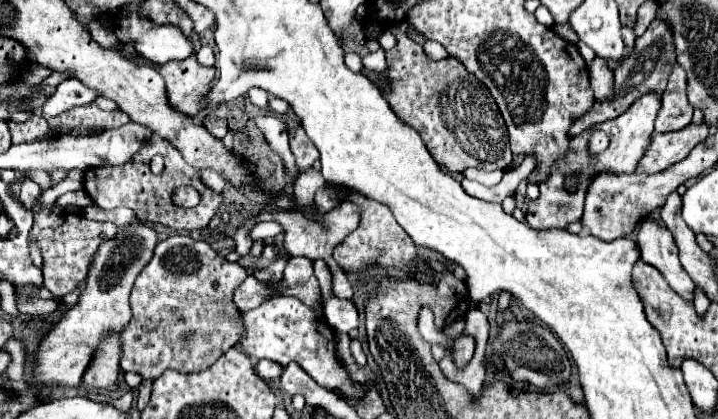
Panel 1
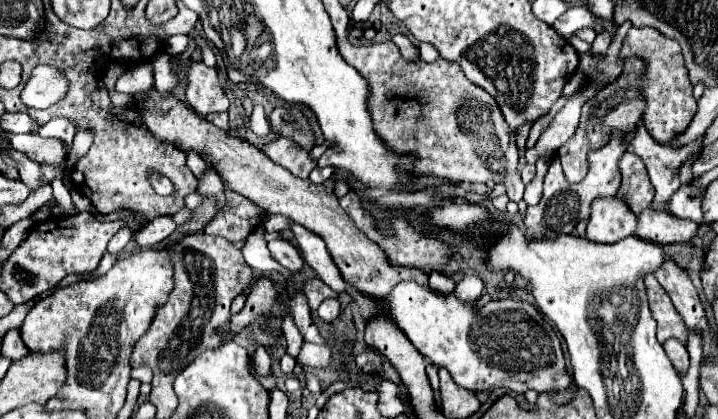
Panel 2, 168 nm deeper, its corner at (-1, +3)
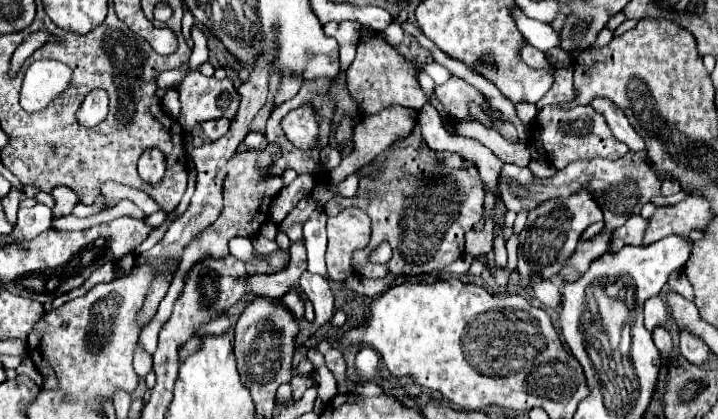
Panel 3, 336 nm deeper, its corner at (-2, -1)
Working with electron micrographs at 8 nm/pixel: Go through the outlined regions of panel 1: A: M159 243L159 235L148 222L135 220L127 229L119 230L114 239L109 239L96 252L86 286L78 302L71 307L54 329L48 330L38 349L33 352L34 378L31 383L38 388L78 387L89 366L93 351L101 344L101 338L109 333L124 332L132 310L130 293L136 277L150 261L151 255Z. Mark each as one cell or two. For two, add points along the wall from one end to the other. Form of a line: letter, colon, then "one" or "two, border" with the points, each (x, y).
A: one

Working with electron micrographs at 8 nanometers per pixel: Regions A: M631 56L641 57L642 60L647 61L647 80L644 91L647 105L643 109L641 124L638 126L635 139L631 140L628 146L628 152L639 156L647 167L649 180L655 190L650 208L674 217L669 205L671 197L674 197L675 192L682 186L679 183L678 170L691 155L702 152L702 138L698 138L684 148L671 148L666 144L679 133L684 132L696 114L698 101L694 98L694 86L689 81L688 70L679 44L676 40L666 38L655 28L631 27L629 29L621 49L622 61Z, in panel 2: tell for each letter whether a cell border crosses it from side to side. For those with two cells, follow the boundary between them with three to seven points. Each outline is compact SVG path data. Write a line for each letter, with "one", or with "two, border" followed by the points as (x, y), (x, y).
A: two, border (641, 124), (653, 139), (665, 145)

